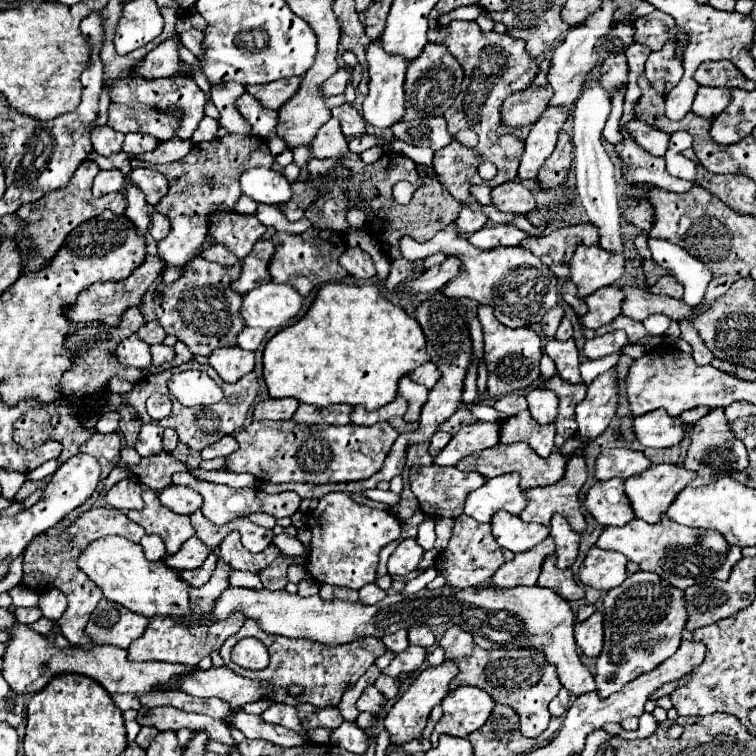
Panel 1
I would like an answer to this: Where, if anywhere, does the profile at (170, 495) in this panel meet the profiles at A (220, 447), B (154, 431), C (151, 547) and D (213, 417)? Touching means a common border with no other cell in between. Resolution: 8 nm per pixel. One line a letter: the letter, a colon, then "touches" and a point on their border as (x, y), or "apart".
A: apart
B: apart
C: apart
D: apart

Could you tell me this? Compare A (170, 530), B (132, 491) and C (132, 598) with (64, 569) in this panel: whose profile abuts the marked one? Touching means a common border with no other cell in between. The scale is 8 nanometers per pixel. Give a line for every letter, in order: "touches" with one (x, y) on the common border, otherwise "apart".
A: touches (135, 522)
B: touches (117, 509)
C: touches (88, 545)

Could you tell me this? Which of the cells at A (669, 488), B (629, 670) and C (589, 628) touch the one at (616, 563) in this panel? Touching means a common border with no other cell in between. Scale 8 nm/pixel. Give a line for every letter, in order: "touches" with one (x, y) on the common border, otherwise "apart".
A: apart
B: touches (619, 584)
C: apart

